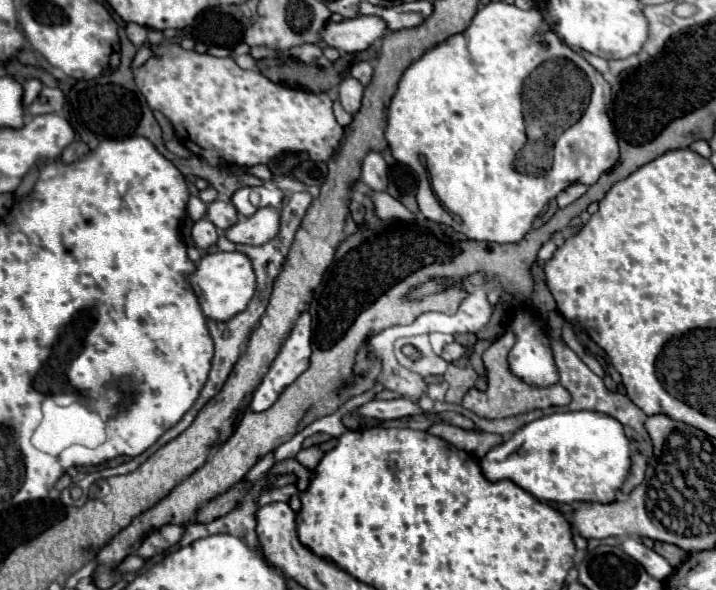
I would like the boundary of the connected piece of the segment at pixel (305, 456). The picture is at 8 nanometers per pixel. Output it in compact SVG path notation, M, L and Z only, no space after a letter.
M332 438L330 442L324 442L324 444L318 444L318 446L312 446L312 448L306 448L306 450L300 450L298 456L296 456L296 460L298 460L302 466L306 466L308 470L314 470L316 464L320 462L320 458L324 456L324 452L328 452L334 444L336 444L336 440Z

